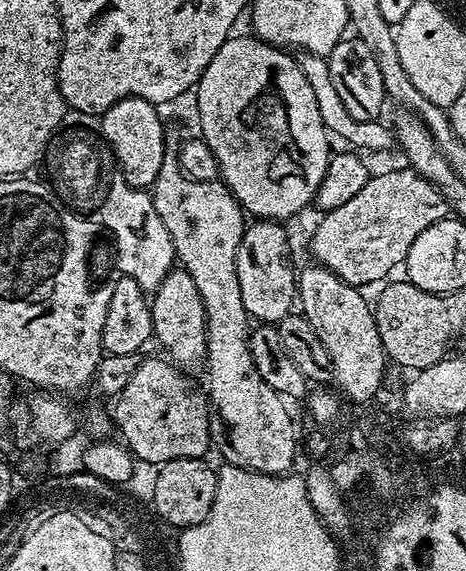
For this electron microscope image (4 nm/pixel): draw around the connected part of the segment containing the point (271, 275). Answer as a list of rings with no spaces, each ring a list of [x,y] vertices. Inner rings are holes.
[[[280,221],[249,222],[238,245],[236,268],[242,305],[253,320],[264,325],[279,324],[281,319],[293,314],[298,303],[298,271],[292,268],[292,247],[284,227]]]

